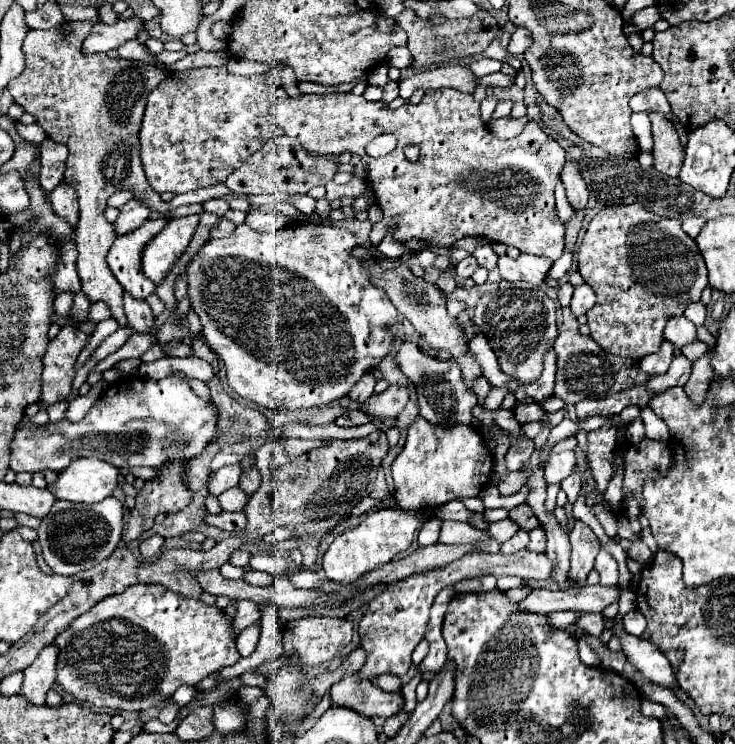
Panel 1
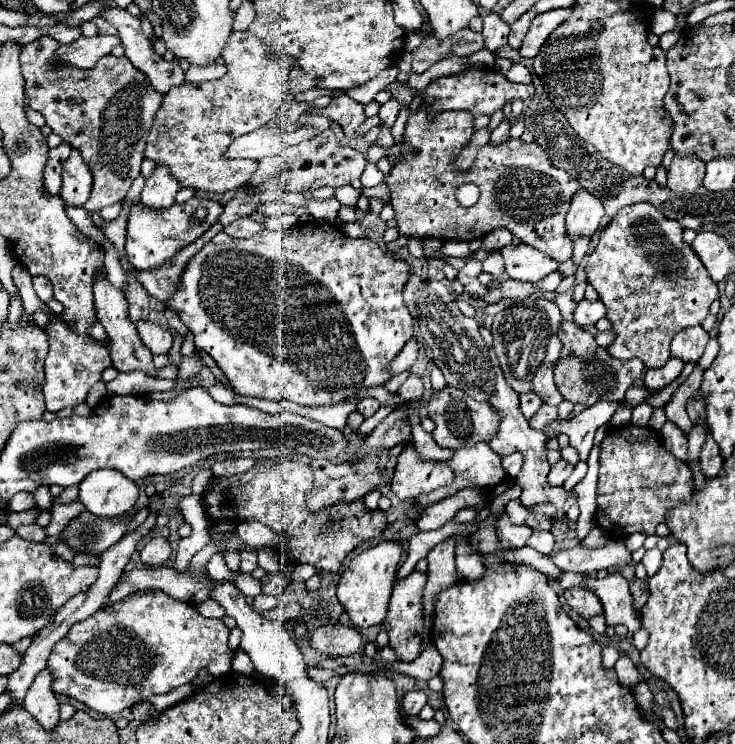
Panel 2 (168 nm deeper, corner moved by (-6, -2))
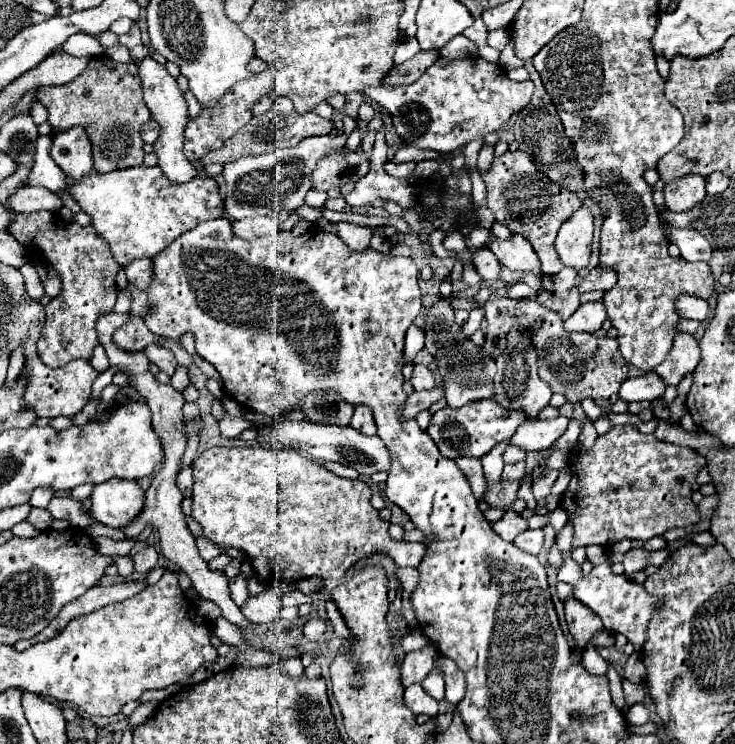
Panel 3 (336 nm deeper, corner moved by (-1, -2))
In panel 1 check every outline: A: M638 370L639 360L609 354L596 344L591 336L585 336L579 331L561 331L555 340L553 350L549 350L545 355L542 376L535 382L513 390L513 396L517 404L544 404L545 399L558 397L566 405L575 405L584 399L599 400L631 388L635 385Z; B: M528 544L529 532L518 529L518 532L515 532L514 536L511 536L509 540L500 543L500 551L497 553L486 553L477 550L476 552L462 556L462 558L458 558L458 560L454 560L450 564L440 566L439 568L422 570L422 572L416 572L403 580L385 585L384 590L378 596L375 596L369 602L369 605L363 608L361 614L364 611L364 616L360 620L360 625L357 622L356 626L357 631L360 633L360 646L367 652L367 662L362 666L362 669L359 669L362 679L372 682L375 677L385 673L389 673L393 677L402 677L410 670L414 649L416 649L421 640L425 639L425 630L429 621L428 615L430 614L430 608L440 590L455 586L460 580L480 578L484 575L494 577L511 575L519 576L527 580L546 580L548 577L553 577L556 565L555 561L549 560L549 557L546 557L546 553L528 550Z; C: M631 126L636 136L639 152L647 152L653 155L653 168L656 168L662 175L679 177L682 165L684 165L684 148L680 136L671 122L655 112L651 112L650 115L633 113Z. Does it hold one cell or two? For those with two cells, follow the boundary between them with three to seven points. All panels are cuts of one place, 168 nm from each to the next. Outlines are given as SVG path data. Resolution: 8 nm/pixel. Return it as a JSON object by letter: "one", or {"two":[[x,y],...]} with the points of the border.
{"A":{"two":[[553,348],[556,366],[553,396]]},"B":{"two":[[526,549],[519,549],[509,554],[499,552]]},"C":{"two":[[649,115],[653,141],[652,153]]}}

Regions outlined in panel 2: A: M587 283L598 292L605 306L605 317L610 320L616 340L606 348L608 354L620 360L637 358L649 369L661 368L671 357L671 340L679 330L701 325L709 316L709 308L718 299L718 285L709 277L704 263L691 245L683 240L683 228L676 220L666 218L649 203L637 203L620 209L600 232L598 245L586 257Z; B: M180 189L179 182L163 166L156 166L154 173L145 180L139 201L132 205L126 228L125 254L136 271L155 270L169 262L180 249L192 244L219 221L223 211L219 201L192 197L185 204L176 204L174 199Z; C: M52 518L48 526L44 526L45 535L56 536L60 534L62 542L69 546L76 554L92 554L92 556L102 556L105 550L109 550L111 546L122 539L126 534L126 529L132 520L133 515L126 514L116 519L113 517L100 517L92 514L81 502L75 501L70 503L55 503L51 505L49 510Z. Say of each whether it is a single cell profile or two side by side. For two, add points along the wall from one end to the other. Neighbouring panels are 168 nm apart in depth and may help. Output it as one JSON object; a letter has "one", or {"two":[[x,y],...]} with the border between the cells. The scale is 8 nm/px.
{"A":"one","B":{"two":[[138,201],[152,209],[163,209],[175,203]]},"C":{"two":[[85,509],[78,513],[60,533]]}}

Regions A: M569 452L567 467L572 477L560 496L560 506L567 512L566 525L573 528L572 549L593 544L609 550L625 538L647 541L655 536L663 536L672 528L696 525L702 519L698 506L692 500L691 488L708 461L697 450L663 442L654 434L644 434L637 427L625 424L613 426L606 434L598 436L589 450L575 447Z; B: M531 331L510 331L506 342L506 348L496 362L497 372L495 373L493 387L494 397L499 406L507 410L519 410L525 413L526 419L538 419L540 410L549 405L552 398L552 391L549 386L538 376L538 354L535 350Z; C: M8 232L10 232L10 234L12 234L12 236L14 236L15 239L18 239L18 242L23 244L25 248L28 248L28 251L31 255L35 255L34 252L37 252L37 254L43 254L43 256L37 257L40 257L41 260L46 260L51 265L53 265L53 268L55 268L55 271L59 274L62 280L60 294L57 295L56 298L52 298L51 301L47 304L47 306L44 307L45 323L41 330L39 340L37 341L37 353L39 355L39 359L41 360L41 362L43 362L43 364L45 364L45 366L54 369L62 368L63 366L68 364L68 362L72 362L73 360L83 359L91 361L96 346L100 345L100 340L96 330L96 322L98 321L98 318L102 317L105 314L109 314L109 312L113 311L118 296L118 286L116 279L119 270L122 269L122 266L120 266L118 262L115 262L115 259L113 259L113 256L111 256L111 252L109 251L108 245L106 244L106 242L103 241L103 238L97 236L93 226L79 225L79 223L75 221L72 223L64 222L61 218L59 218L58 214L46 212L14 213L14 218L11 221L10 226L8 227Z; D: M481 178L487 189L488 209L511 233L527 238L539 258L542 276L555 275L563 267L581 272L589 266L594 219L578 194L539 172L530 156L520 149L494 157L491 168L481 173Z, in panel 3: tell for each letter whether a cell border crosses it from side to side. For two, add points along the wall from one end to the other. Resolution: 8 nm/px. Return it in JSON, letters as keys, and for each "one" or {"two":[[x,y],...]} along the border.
{"A":"one","B":"one","C":"one","D":{"two":[[582,205],[559,227],[555,237],[555,251],[563,266]]}}

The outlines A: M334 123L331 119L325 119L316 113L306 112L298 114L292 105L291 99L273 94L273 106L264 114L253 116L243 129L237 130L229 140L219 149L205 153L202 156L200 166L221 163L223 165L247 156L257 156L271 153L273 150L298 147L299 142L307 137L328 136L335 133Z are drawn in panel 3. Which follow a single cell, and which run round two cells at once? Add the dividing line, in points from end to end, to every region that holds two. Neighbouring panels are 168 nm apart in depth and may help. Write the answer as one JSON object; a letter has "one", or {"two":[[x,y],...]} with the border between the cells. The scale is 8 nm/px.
{"A":"one"}

